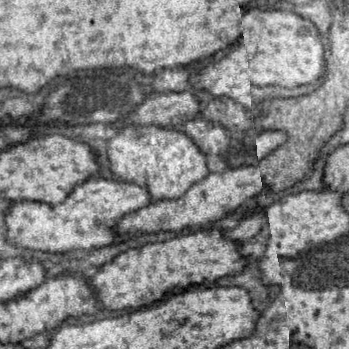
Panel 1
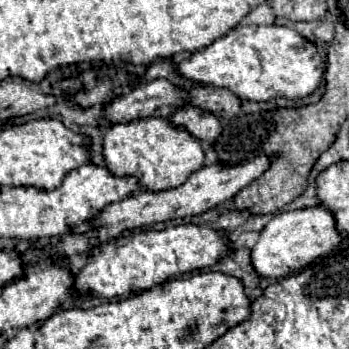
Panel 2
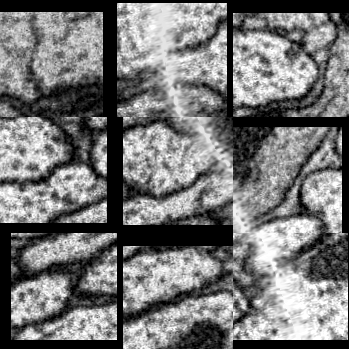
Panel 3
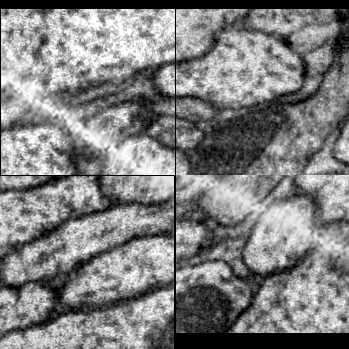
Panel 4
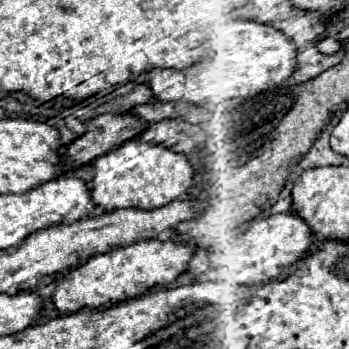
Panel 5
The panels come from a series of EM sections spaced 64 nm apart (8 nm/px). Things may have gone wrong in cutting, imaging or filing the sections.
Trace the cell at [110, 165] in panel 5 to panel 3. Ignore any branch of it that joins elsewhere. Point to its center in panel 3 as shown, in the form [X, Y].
[151, 159]

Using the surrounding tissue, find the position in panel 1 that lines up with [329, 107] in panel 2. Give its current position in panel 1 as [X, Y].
[328, 93]

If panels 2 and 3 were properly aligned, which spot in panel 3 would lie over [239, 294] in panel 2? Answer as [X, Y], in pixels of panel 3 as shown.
[240, 290]

